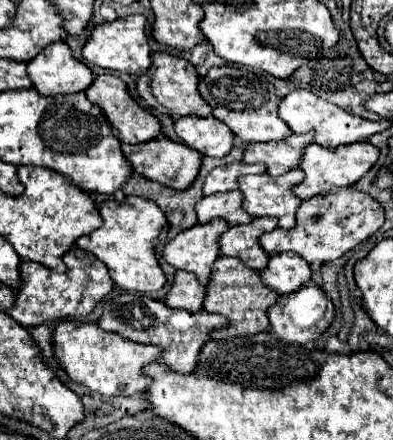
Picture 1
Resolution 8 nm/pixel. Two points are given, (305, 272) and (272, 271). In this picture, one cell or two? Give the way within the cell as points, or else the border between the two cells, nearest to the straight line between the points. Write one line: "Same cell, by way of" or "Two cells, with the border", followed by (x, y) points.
Same cell, by way of (296, 262)

